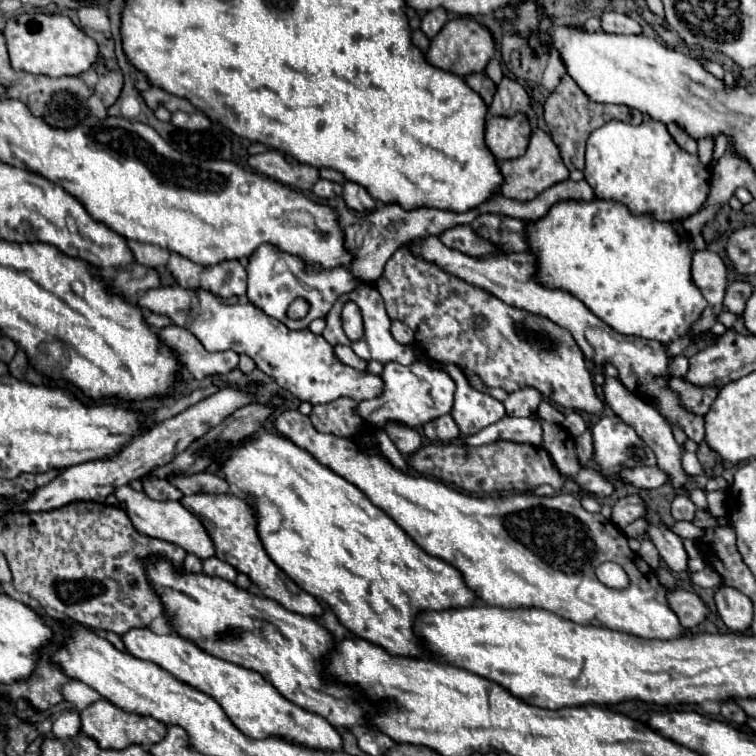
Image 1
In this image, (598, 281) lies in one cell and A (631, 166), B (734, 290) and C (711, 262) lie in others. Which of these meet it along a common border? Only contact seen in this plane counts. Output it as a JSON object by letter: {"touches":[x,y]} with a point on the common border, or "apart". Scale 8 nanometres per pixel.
{"A":{"touches":[631,212]},"B":"apart","C":{"touches":[695,284]}}

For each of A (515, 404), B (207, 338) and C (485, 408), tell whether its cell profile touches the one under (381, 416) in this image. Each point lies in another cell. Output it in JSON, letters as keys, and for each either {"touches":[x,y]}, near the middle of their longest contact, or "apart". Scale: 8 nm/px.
{"A":"apart","B":{"touches":[378,394]},"C":{"touches":[455,387]}}

